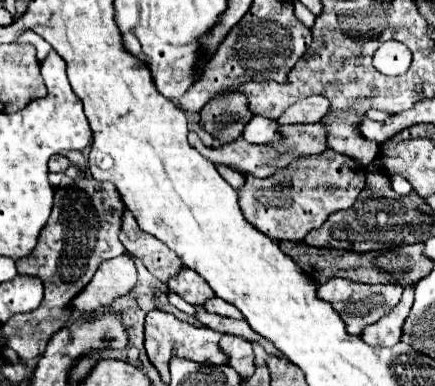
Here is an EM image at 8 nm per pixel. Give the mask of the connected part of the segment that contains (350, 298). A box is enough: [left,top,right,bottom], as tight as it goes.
[318,278,404,334]

